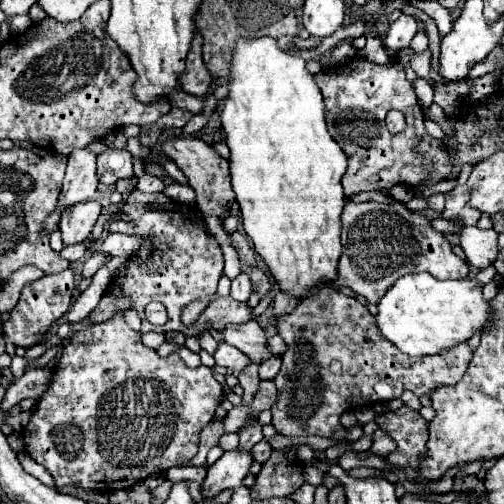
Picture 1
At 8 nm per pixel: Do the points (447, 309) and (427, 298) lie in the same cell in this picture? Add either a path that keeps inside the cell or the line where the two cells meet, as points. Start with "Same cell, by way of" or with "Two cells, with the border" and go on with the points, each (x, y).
Same cell, by way of (437, 308)

